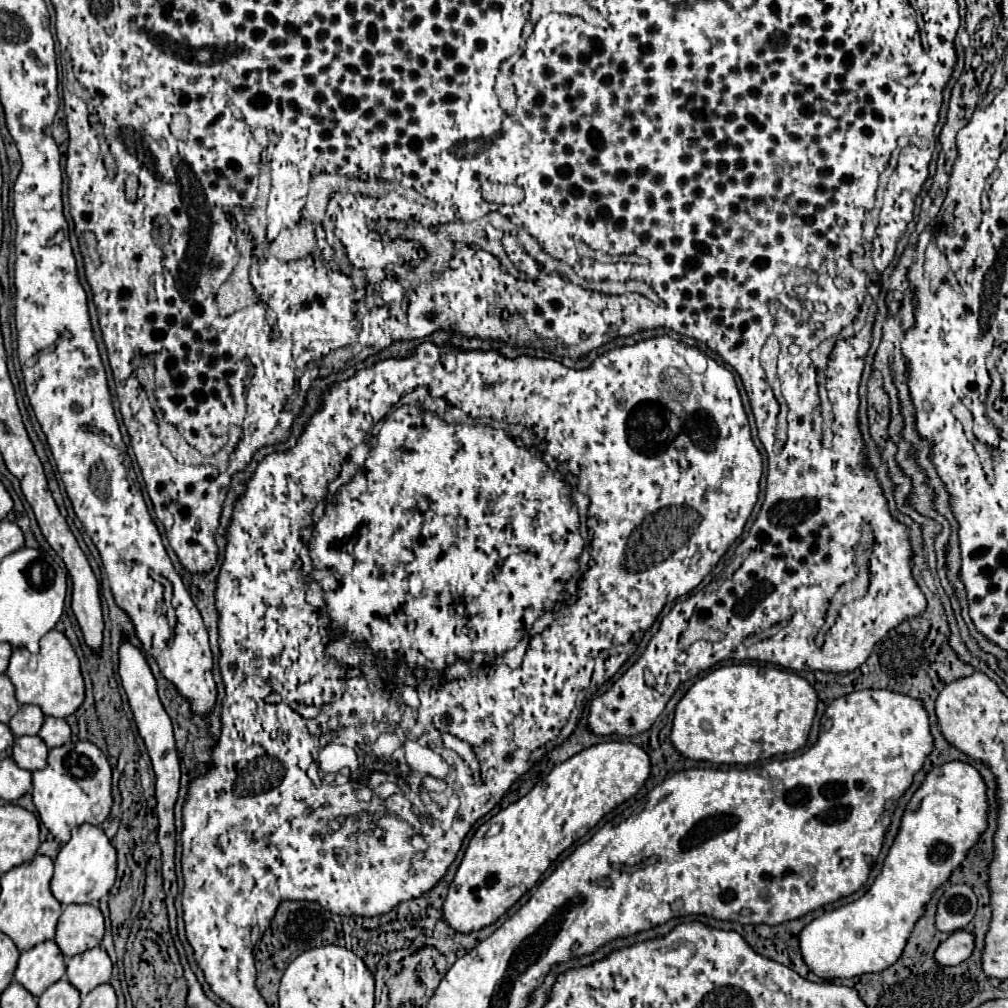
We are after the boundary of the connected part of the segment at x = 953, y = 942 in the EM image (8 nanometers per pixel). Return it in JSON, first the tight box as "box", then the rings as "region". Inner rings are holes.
{"box":[935,933,975,965],"region":[[[953,933],[949,939],[937,949],[935,959],[939,965],[957,965],[969,959],[975,949],[975,935],[973,933]]]}

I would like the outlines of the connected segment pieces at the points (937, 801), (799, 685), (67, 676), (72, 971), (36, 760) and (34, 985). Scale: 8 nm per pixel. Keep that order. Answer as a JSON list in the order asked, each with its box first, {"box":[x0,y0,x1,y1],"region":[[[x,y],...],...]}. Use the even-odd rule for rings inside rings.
[{"box":[801,761,987,979],"region":[[[951,761],[933,769],[909,801],[899,835],[871,889],[861,899],[823,913],[801,931],[801,953],[811,971],[821,979],[843,979],[891,967],[917,919],[925,915],[931,893],[949,881],[967,851],[977,845],[987,829],[987,815],[987,785],[973,765]]]},{"box":[671,665,817,763],"region":[[[723,665],[701,677],[675,709],[671,741],[675,749],[695,761],[711,763],[755,763],[779,753],[793,753],[807,743],[817,711],[815,689],[797,673],[765,669],[759,665]]]},{"box":[7,629,85,717],"region":[[[57,629],[49,631],[41,639],[41,649],[37,655],[31,655],[27,649],[13,649],[7,675],[15,685],[17,701],[21,705],[39,705],[45,715],[69,717],[85,699],[85,681],[81,675],[79,657],[65,633]]]},{"box":[67,947,113,997],"region":[[[93,947],[81,955],[75,955],[67,963],[67,979],[85,997],[91,989],[111,979],[113,963],[103,947]]]},{"box":[13,735,47,771],"region":[[[39,735],[33,737],[17,737],[15,747],[13,747],[13,759],[21,769],[27,771],[37,771],[47,767],[47,745]]]},{"box":[15,939,65,997],"region":[[[53,939],[23,951],[15,971],[15,981],[19,981],[31,995],[39,997],[49,985],[61,979],[65,973],[65,957]]]}]

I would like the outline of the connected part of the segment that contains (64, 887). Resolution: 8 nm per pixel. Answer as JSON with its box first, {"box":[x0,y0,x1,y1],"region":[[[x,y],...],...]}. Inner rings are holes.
{"box":[51,823,117,905],"region":[[[83,823],[81,827],[73,829],[71,841],[61,847],[57,859],[55,859],[55,875],[51,879],[51,891],[59,903],[71,905],[71,903],[89,903],[97,905],[103,895],[109,893],[109,889],[115,883],[115,871],[117,871],[117,851],[103,833],[101,827],[95,827],[91,823]]]}

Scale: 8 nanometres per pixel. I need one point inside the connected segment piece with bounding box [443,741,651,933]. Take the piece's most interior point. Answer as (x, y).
(515, 847)

